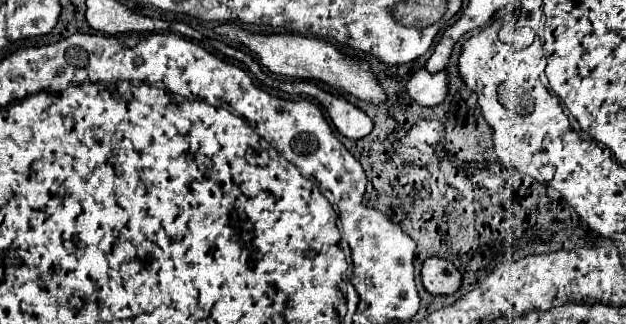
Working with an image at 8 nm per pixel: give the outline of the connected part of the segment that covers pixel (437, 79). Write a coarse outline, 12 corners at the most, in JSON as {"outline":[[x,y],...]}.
{"outline":[[419,69],[405,91],[419,105],[437,105],[447,95],[445,71]]}

